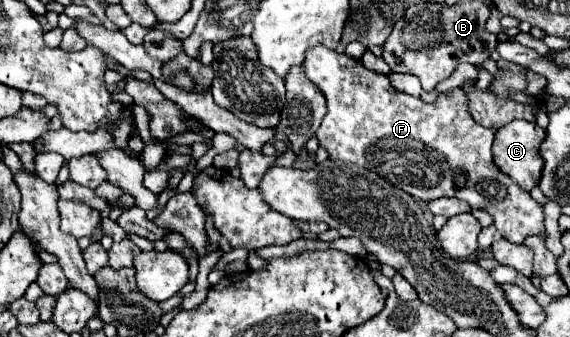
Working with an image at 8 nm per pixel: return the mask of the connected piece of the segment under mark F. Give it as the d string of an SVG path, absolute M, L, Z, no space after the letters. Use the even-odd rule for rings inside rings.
M326 46L310 48L302 62L302 70L306 78L318 90L322 90L328 102L328 114L316 130L318 146L328 150L328 158L368 168L386 178L386 182L412 194L420 202L456 196L468 202L472 208L482 208L494 218L498 232L514 244L522 244L526 236L544 234L542 204L532 200L526 190L516 186L516 182L492 162L490 148L494 142L494 130L480 126L470 116L466 92L462 88L440 94L436 102L426 104L414 96L394 90L388 82L388 76L372 72L364 68L360 60L354 60L348 54L338 54L336 50L330 50Z

